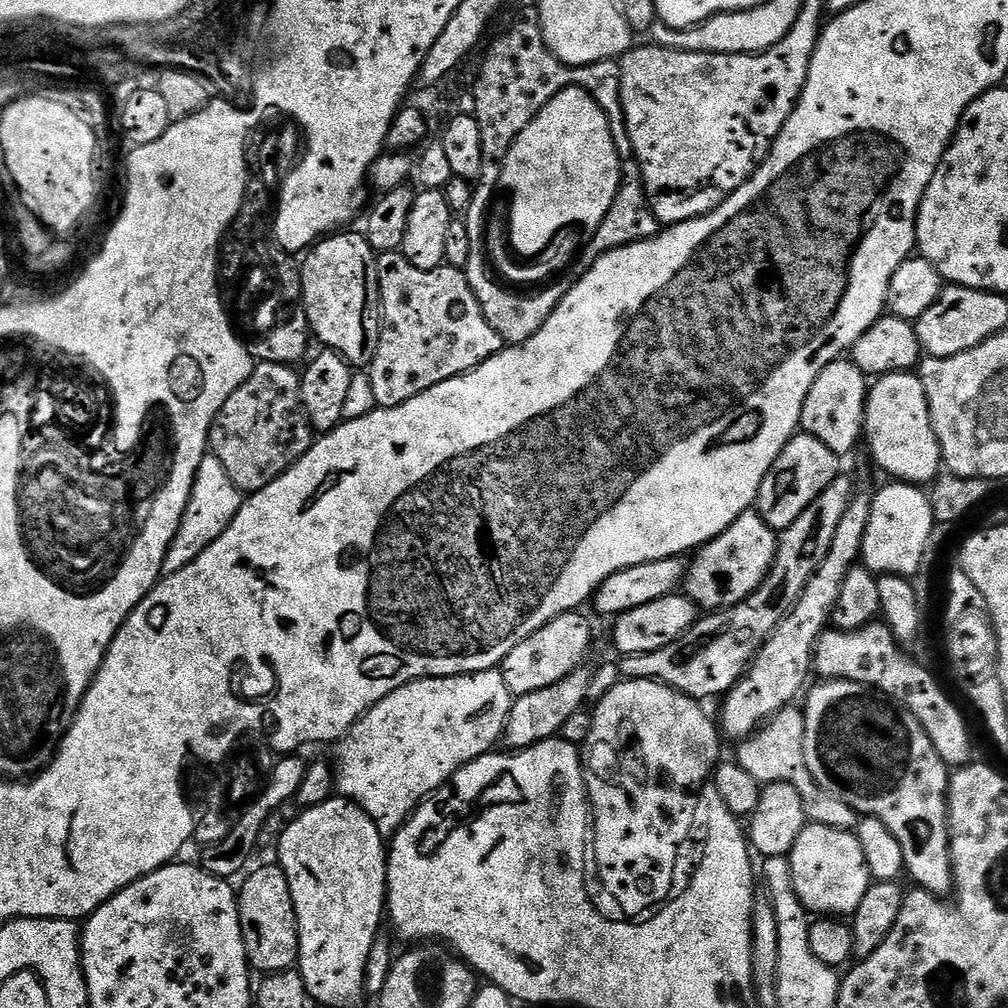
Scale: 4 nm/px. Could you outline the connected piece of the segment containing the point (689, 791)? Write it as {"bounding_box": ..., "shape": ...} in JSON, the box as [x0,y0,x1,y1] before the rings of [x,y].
{"bounding_box":[582,679,722,912],"shape":[[[625,679],[599,700],[595,708],[588,741],[582,746],[582,763],[584,781],[591,784],[596,801],[600,863],[608,888],[619,900],[624,900],[624,908],[640,912],[640,908],[648,908],[652,900],[660,900],[668,891],[672,859],[692,818],[693,792],[704,774],[712,776],[716,765],[721,763],[722,736],[717,721],[704,713],[701,701],[659,680]]]}

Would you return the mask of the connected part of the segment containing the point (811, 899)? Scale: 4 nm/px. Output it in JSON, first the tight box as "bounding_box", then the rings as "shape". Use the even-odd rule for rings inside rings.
{"bounding_box":[788,823,870,918],"shape":[[[809,823],[794,842],[788,865],[796,897],[809,913],[821,912],[824,918],[851,917],[862,906],[870,887],[866,854],[862,854],[862,842],[858,842],[855,831]]]}

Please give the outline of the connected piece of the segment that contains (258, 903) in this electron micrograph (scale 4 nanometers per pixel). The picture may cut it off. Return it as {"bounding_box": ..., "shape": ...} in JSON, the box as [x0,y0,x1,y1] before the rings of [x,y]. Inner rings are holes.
{"bounding_box":[238,863,300,974],"shape":[[[275,863],[265,868],[254,868],[243,877],[244,885],[238,888],[240,925],[248,963],[260,974],[287,972],[300,959],[298,922],[294,902],[290,898],[290,886],[286,882],[286,874]]]}

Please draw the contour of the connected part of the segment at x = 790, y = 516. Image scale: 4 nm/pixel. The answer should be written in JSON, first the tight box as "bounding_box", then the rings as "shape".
{"bounding_box":[755,434,842,530],"shape":[[[803,434],[793,436],[782,450],[780,457],[774,462],[774,466],[770,466],[756,495],[755,511],[759,512],[760,517],[771,528],[783,530],[790,527],[794,518],[798,518],[798,514],[802,514],[802,510],[806,510],[806,506],[810,506],[810,502],[814,502],[814,498],[818,498],[818,494],[822,494],[822,490],[826,490],[826,486],[830,486],[830,482],[834,482],[834,478],[841,475],[840,464],[842,464],[841,457],[836,456],[830,450],[830,446],[822,446],[822,442],[818,442],[818,438]]]}

